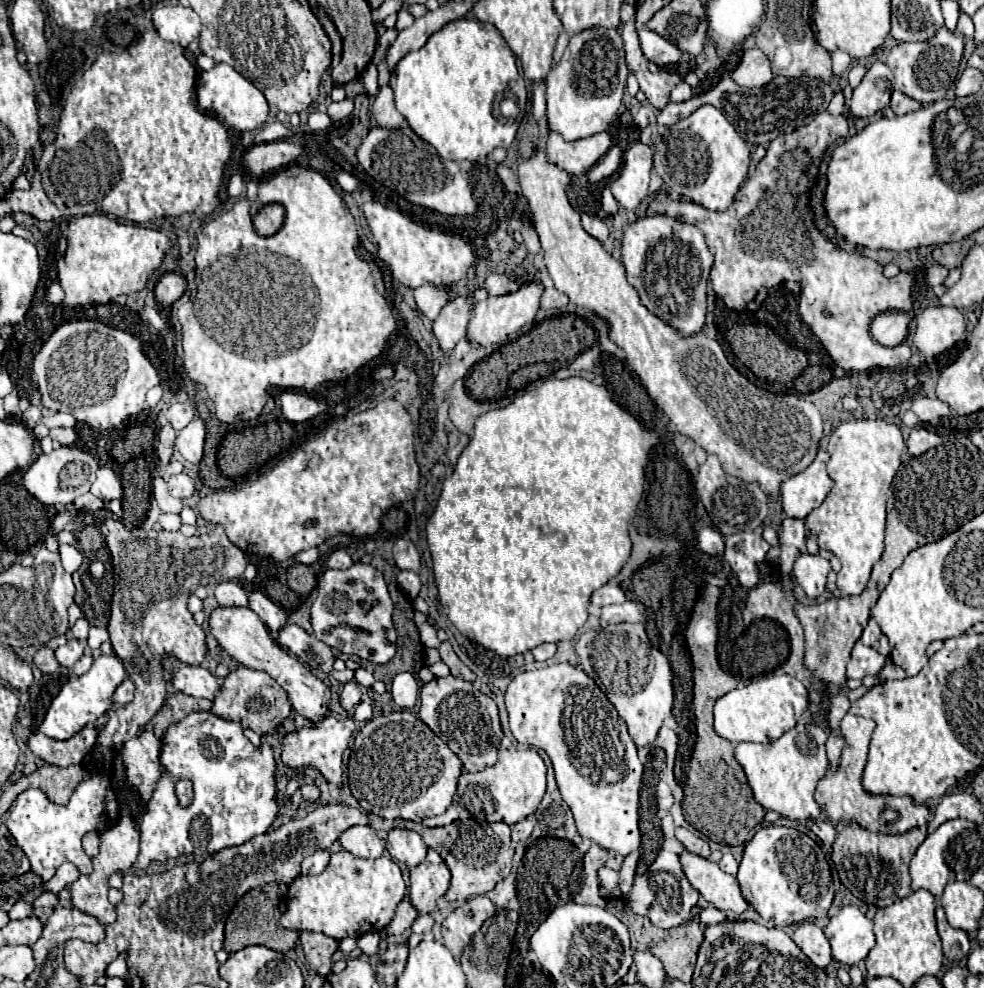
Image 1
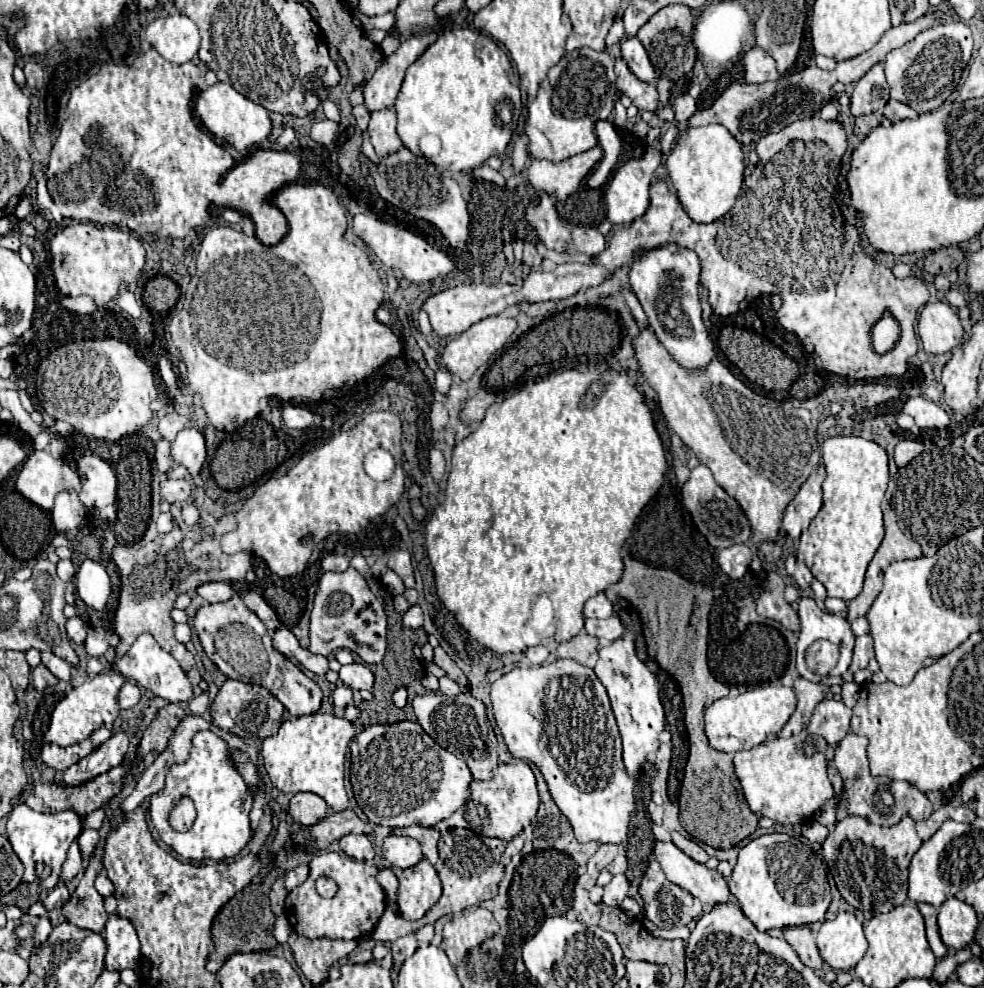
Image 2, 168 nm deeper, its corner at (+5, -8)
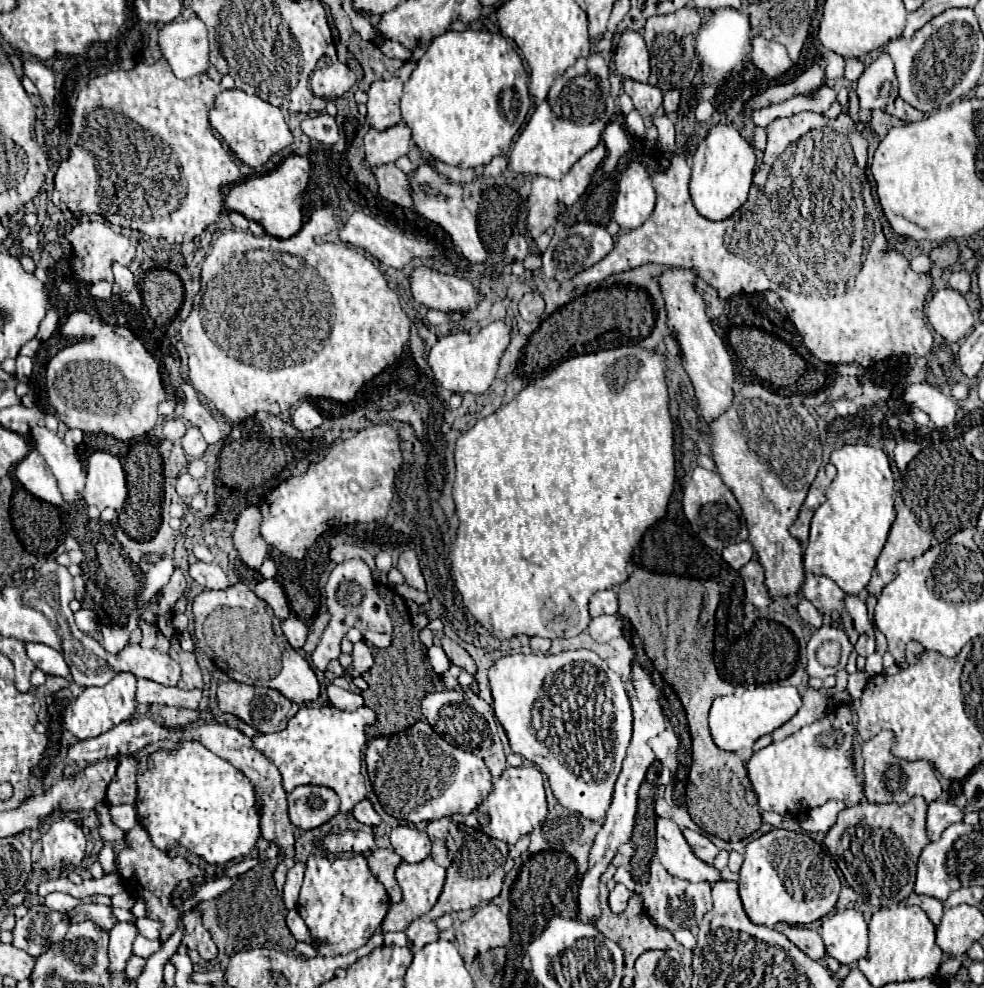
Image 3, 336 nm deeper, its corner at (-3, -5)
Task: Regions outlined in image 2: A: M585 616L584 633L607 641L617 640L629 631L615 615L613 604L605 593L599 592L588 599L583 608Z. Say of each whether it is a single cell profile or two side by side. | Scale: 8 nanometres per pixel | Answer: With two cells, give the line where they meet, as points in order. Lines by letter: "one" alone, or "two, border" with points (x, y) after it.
A: two, border (614, 615), (605, 618), (594, 617), (585, 619)

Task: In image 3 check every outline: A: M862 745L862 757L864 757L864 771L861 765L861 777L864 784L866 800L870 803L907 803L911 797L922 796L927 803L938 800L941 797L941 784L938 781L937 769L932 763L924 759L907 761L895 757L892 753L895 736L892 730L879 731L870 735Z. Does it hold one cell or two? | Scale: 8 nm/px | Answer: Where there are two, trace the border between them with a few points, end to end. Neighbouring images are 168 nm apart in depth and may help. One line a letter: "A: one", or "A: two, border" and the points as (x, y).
A: one

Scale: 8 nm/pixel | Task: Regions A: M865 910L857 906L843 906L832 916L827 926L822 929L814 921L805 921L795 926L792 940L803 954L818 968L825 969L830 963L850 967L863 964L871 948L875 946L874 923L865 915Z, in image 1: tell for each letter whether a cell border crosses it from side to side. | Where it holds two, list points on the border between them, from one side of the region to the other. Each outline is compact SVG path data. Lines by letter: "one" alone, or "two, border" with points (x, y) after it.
A: two, border (824, 929), (824, 936), (830, 946), (833, 961)

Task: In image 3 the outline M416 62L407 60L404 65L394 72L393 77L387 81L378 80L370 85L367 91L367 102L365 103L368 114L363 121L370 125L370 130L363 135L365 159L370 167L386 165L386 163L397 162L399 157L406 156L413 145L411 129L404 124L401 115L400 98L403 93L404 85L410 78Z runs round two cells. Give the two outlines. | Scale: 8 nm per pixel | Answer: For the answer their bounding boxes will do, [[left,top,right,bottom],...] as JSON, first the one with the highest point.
[[363,60,416,131],[363,123,413,167]]

